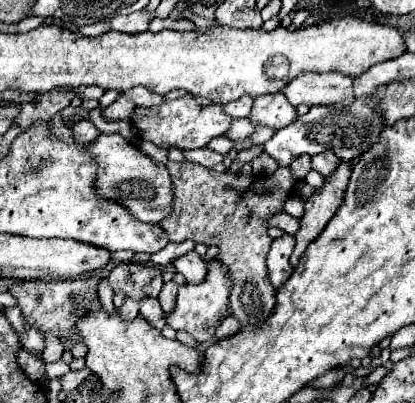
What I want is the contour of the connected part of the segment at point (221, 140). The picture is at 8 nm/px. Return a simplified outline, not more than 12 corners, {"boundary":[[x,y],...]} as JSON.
{"boundary":[[215,137],[209,149],[225,155],[233,147],[245,149],[245,143],[233,143],[227,137]]}

